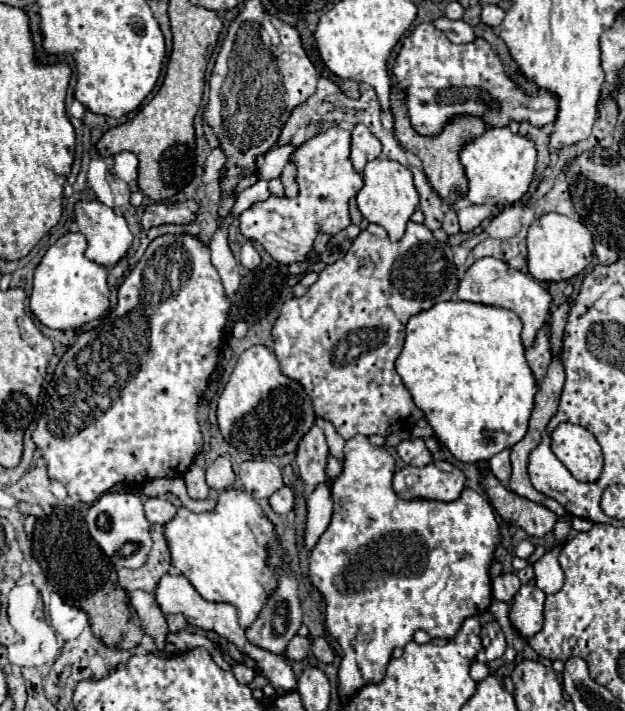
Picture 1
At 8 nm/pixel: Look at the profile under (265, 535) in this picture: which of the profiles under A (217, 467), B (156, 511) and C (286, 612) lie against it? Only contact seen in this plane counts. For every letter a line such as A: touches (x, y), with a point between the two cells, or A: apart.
A: touches (226, 489)
B: touches (171, 518)
C: touches (268, 597)

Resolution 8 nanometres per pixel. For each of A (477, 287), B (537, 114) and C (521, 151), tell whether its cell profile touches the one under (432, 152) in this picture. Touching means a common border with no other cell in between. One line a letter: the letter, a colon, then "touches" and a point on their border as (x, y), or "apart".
A: apart
B: touches (443, 126)
C: touches (461, 162)

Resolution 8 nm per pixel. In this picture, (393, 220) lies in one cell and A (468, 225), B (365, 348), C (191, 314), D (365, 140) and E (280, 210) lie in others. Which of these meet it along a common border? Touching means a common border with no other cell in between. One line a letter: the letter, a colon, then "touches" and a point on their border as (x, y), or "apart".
A: apart
B: touches (387, 232)
C: apart
D: touches (369, 161)
E: touches (361, 186)

